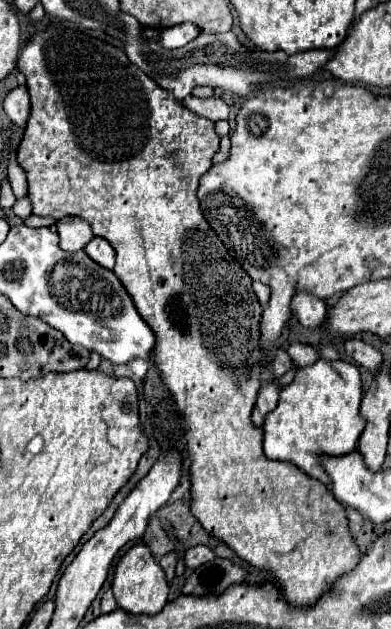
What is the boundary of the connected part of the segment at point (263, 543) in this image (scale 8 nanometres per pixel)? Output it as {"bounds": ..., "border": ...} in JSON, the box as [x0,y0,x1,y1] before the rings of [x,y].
{"bounds":[17,24,361,608],"border":[[[53,24],[33,36],[33,40],[23,48],[19,56],[19,70],[27,78],[27,90],[31,96],[31,116],[27,122],[27,128],[23,132],[23,142],[17,148],[17,160],[21,168],[27,174],[29,184],[29,200],[33,204],[33,214],[43,218],[61,220],[63,216],[79,216],[85,218],[93,234],[105,238],[111,242],[111,246],[117,252],[117,264],[113,272],[123,282],[127,292],[131,294],[141,318],[151,326],[151,330],[157,336],[157,346],[153,350],[153,360],[159,366],[161,378],[169,392],[173,394],[185,426],[185,438],[187,438],[187,454],[191,462],[191,514],[201,522],[201,526],[215,538],[223,540],[241,560],[249,562],[255,568],[267,570],[271,580],[279,586],[283,598],[293,608],[311,608],[317,598],[323,598],[327,592],[331,592],[333,584],[341,578],[341,574],[349,574],[361,560],[361,552],[349,532],[349,520],[345,506],[335,500],[331,492],[327,492],[327,486],[311,476],[307,476],[303,470],[293,466],[291,462],[271,460],[263,452],[263,432],[261,428],[255,428],[251,424],[251,410],[257,398],[257,390],[261,386],[261,372],[263,362],[259,354],[259,320],[261,320],[261,306],[251,290],[251,278],[249,274],[237,264],[237,260],[227,252],[223,242],[217,238],[215,230],[207,224],[199,200],[197,200],[197,186],[199,178],[211,168],[211,158],[219,148],[219,136],[215,134],[215,126],[207,118],[199,118],[193,112],[189,112],[181,102],[177,102],[167,90],[159,88],[147,74],[143,74],[135,64],[127,60],[127,54],[119,50],[113,44],[107,44],[103,40],[97,40],[89,34],[85,34],[79,28],[73,28],[69,24]]]}

